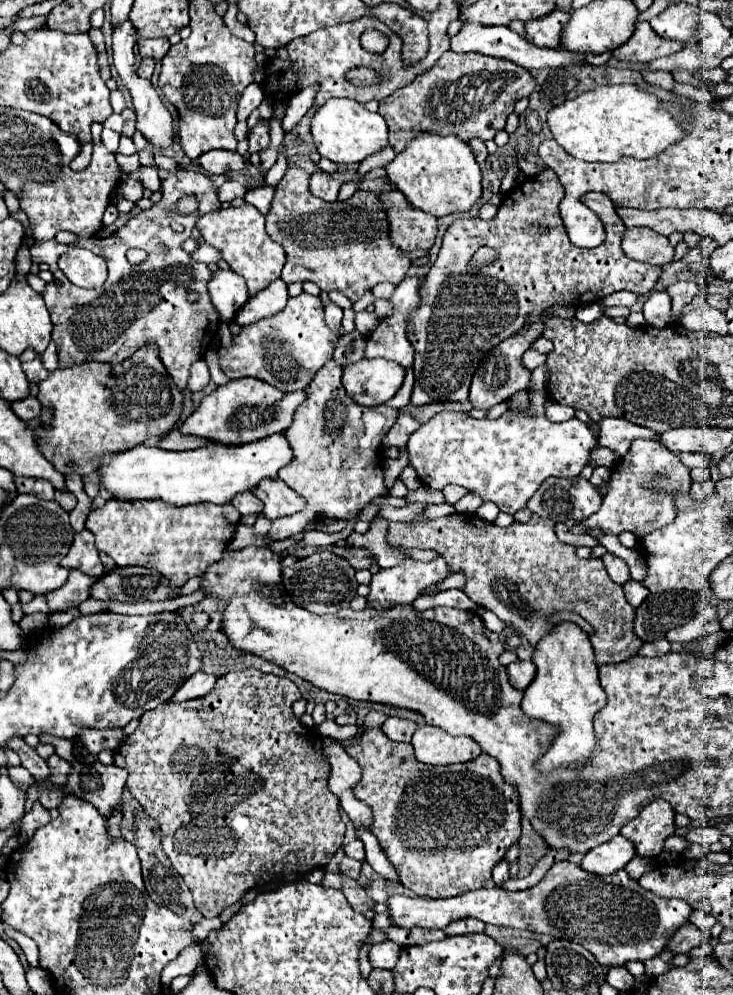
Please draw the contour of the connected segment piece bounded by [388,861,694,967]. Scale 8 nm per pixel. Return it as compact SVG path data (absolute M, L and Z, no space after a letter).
M558 861L554 863L548 873L542 877L542 881L530 889L522 891L506 891L502 887L492 889L478 889L470 891L458 897L450 899L422 899L422 897L406 897L406 895L394 895L388 899L390 917L394 925L398 927L446 927L454 919L462 917L476 917L484 923L492 925L504 925L504 927L516 927L516 929L530 929L536 933L546 933L556 939L568 939L578 945L584 945L588 951L594 953L598 963L602 967L622 967L628 961L648 961L656 955L660 955L666 949L668 939L690 919L692 907L682 899L662 899L638 885L624 869L612 873L612 875L596 875L580 869L578 863L570 861Z

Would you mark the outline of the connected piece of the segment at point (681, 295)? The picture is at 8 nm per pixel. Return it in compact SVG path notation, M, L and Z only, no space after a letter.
M678 281L670 285L666 291L672 300L672 319L678 319L678 313L684 309L684 305L688 305L696 297L700 287L692 281Z

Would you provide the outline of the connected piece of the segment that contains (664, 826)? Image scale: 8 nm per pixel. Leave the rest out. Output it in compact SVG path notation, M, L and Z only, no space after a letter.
M654 799L634 821L628 821L622 827L622 833L634 843L638 855L656 857L662 851L666 837L670 837L674 829L674 811L668 801Z

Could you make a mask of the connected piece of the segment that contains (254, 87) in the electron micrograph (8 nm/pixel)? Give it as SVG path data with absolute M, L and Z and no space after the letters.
M250 83L242 97L240 97L240 103L238 103L238 121L246 121L248 115L262 103L264 99L264 91L262 91L262 85L260 83Z

